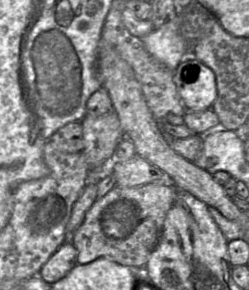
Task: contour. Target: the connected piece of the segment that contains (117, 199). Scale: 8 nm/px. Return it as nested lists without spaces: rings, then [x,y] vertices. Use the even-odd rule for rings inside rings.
[[[171,182],[149,183],[139,187],[115,186],[103,198],[96,200],[72,237],[71,242],[77,249],[77,263],[87,264],[98,258],[107,258],[133,269],[144,269],[159,241],[166,214],[174,205],[176,195],[177,188]]]

